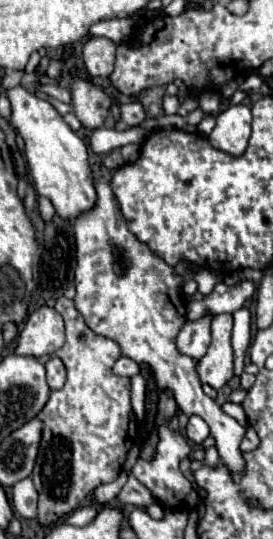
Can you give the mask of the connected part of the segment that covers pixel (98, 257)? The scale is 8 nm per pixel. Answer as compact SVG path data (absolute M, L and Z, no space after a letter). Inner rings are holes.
M99 178L95 182L97 188L97 204L91 212L85 212L83 216L79 216L75 220L75 242L77 242L77 268L75 268L75 286L77 286L77 296L75 296L75 306L79 308L79 312L83 314L83 318L87 320L89 328L99 334L99 336L107 336L115 342L119 342L123 356L139 362L139 364L149 364L155 376L155 382L159 388L167 388L173 392L179 410L185 416L201 416L211 430L211 436L215 438L215 448L219 452L221 464L229 468L233 480L241 480L241 476L245 474L245 458L241 452L241 440L245 438L245 426L241 426L235 418L231 418L229 414L225 414L203 390L201 390L201 382L195 370L195 360L187 358L187 356L179 356L179 350L175 348L175 332L179 332L179 328L187 322L185 316L185 302L183 302L183 282L187 282L189 278L195 278L195 282L209 282L209 286L215 286L219 282L217 274L211 270L199 270L199 272L187 272L187 276L179 276L173 266L165 264L163 260L159 260L159 256L155 256L147 244L135 240L135 236L129 232L123 214L119 212L119 204L115 200L115 196L111 196L111 188L107 188L107 182L103 178Z

